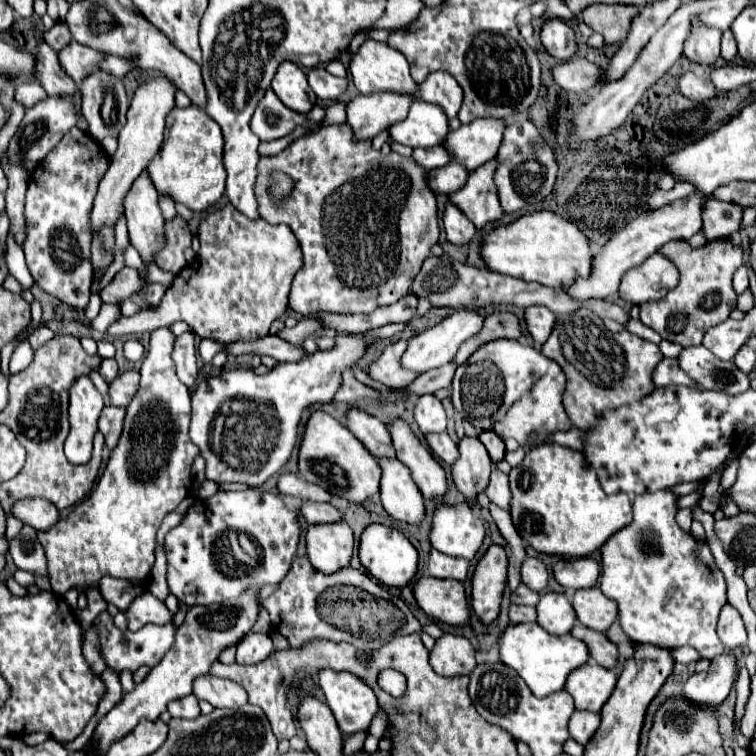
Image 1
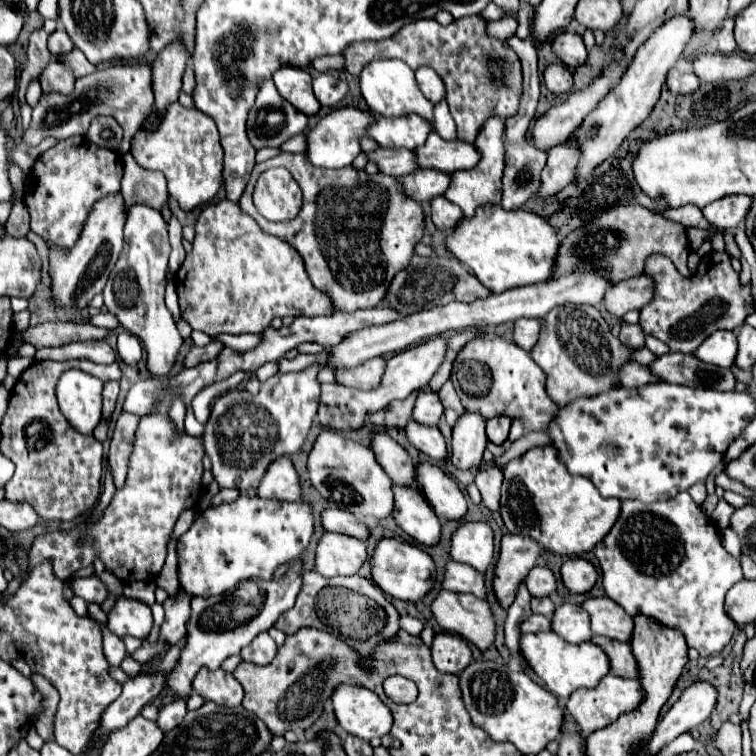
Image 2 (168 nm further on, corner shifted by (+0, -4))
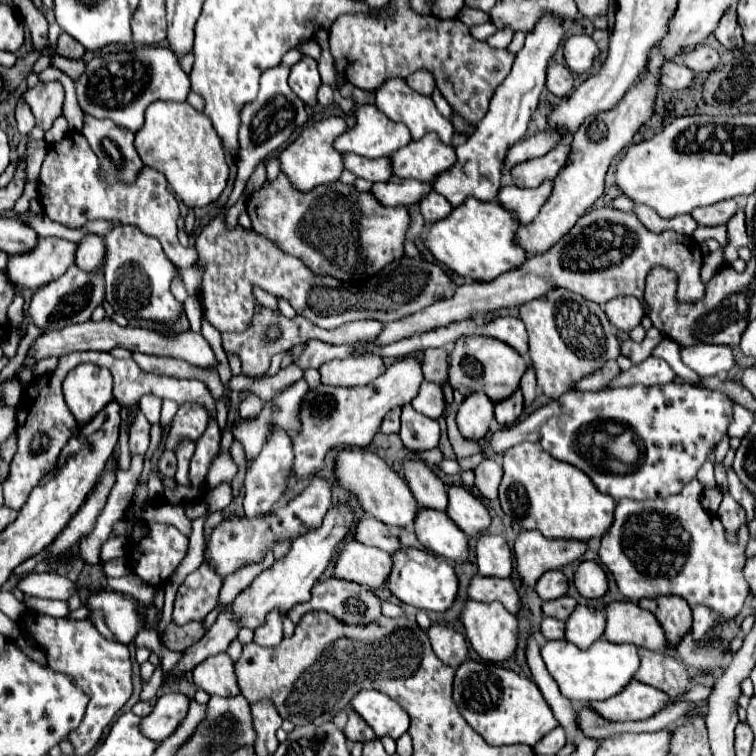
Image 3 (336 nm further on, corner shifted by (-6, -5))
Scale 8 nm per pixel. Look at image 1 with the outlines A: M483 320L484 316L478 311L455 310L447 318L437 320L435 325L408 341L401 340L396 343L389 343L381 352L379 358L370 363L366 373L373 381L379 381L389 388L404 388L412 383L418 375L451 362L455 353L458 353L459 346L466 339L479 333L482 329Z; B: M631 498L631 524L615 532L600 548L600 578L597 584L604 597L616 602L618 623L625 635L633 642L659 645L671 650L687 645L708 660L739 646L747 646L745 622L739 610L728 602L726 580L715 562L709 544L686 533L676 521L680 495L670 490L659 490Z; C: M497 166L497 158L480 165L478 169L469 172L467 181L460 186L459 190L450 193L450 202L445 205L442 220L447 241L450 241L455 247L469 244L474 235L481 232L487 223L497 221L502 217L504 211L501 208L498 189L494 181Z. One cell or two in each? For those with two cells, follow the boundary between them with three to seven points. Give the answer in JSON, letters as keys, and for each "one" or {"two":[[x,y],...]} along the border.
{"A":{"two":[[408,341],[400,356],[399,363],[404,368],[418,374]]},"B":{"two":[[728,602],[718,612],[715,628],[718,639],[727,650]]},"C":{"two":[[450,202],[463,213],[478,231]]}}

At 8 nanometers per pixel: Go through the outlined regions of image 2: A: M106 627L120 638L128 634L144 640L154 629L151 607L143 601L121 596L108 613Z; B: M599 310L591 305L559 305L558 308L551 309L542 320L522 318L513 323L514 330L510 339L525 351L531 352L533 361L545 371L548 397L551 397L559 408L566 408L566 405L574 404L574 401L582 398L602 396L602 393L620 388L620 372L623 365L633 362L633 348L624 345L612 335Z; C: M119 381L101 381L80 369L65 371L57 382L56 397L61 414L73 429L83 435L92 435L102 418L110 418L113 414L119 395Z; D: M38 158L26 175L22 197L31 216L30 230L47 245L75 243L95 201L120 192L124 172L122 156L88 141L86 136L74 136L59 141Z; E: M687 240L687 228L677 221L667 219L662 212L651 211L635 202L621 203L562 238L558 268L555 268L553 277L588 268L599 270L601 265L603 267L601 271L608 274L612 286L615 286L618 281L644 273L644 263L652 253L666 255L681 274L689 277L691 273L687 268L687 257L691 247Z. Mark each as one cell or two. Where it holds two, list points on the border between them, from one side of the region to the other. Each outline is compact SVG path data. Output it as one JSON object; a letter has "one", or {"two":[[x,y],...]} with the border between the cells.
{"A":"one","B":{"two":[[541,320],[541,332],[533,348],[529,351]]},"C":{"two":[[104,382],[101,391],[102,417]]},"D":"one","E":"one"}

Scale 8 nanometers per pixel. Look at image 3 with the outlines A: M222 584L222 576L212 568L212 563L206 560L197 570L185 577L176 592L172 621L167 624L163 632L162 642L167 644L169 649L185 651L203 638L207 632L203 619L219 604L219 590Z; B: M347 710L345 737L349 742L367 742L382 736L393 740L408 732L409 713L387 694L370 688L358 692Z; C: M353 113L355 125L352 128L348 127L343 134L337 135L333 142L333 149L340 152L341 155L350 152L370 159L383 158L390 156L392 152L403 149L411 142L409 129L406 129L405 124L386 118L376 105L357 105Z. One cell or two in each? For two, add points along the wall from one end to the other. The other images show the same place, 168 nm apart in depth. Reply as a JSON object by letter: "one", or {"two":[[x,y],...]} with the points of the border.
{"A":{"two":[[202,619],[181,624],[172,621]]},"B":{"two":[[349,707],[373,730],[376,736]]},"C":"one"}

